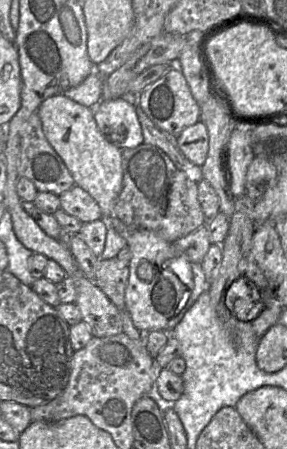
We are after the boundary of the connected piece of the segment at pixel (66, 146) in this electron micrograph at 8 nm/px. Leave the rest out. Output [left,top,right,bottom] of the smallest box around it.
[37,93,123,219]

